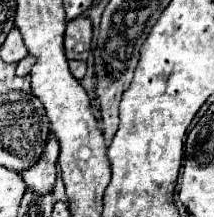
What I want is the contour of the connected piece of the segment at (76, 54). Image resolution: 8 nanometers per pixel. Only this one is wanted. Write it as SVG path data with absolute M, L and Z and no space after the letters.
M77 17L67 23L65 31L65 55L67 59L79 59L85 61L89 57L89 47L91 47L91 35L93 27L87 17Z

